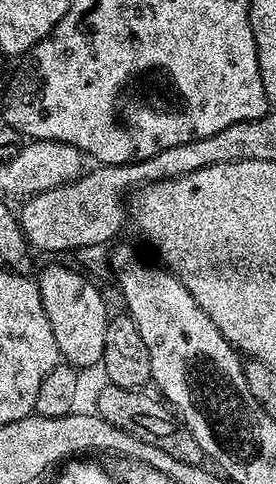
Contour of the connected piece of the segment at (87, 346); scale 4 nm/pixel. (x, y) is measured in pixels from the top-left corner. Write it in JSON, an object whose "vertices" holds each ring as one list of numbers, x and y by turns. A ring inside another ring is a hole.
{"vertices":[[49,265,42,271,41,277,36,278,36,283,43,299,43,311,47,311,47,320,51,322,51,332,55,334,55,343,62,358,84,371,92,365,101,365,111,313,105,310,105,301,97,290,100,288,84,272,74,269,65,265]]}

